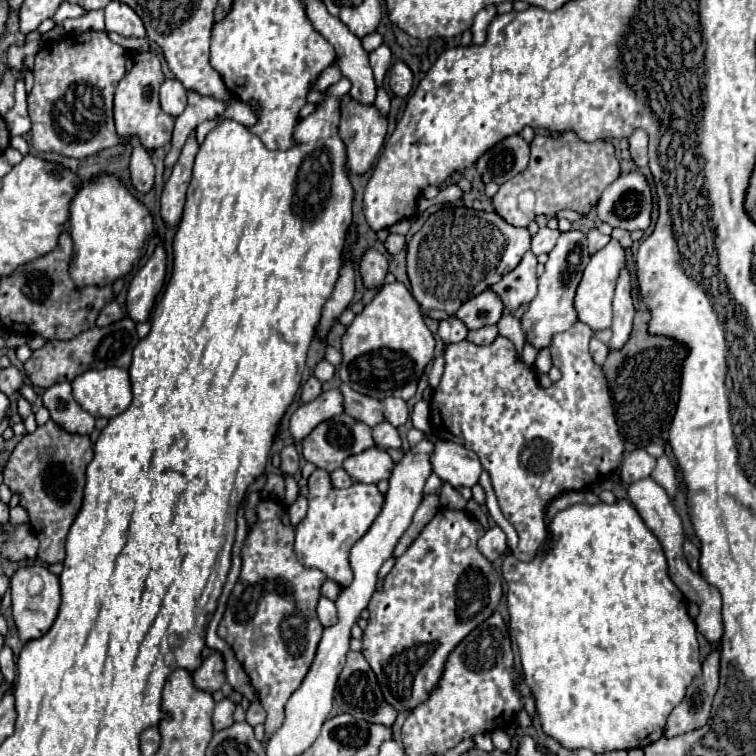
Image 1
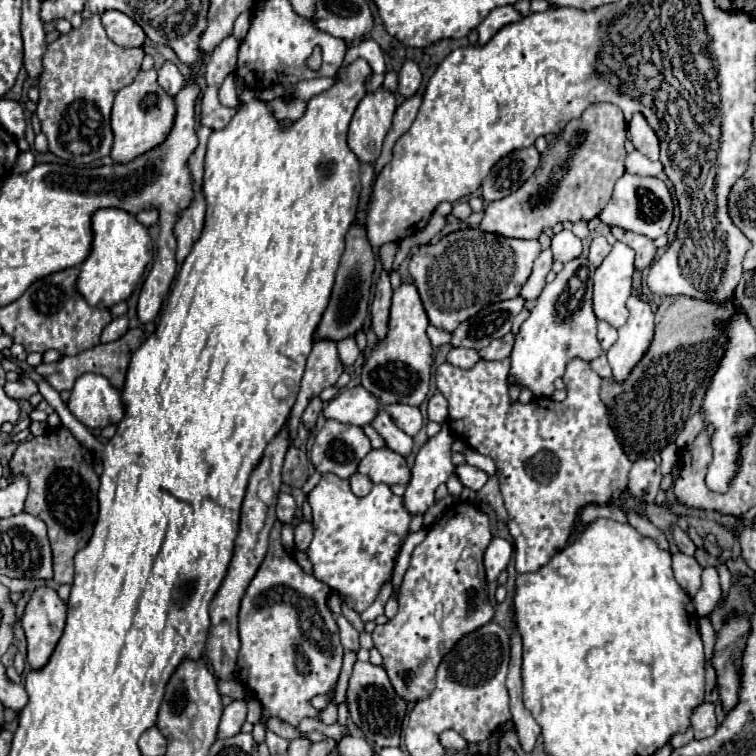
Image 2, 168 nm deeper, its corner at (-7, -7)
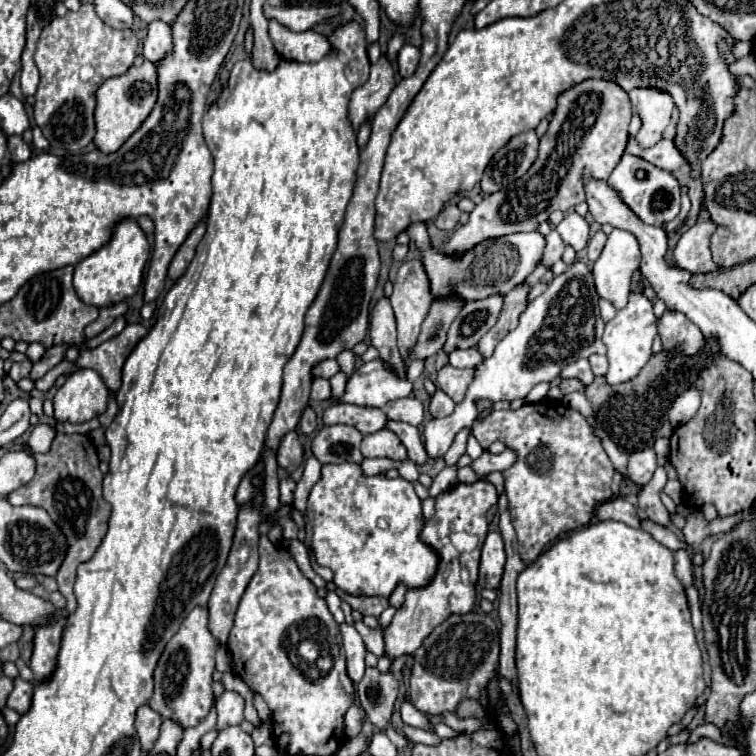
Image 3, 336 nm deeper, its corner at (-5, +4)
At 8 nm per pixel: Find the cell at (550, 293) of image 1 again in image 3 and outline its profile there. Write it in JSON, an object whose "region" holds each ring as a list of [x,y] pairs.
{"region":[[[574,261],[562,275],[554,277],[546,291],[536,297],[534,301],[528,303],[526,311],[522,313],[520,317],[520,323],[514,331],[510,331],[494,349],[492,357],[484,359],[480,363],[480,367],[476,369],[476,377],[472,381],[472,385],[468,387],[468,393],[464,397],[462,403],[456,405],[454,413],[444,418],[430,419],[426,425],[424,425],[424,449],[428,453],[430,459],[438,459],[438,457],[444,457],[446,455],[446,449],[452,445],[454,441],[454,435],[464,429],[464,427],[472,427],[474,419],[478,417],[478,411],[474,407],[474,401],[476,399],[490,399],[490,401],[514,401],[518,397],[526,397],[528,391],[538,385],[538,383],[548,383],[552,381],[554,377],[560,375],[562,367],[566,367],[568,363],[574,363],[582,357],[590,357],[594,353],[600,353],[604,355],[606,353],[606,347],[602,343],[602,331],[604,331],[604,321],[600,319],[600,311],[598,311],[598,293],[594,289],[594,279],[592,279],[592,273],[590,273],[590,267],[582,261]]]}

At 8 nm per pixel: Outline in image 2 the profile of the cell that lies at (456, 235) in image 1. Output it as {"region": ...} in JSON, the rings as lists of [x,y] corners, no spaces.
{"region":[[[478,228],[458,230],[434,246],[422,246],[410,260],[410,274],[422,296],[430,324],[454,332],[456,326],[488,304],[516,298],[526,284],[536,256],[542,252],[538,240],[516,240],[492,236]]]}

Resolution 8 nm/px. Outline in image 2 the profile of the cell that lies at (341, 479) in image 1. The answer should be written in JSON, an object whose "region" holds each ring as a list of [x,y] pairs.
{"region":[[[354,474],[352,478],[350,478],[350,486],[352,486],[352,492],[356,494],[356,496],[366,496],[370,490],[372,490],[372,480],[368,478],[368,476],[364,476],[364,474]]]}

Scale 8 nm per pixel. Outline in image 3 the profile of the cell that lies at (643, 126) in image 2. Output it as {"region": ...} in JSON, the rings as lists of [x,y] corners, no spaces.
{"region":[[[632,89],[628,97],[632,101],[634,113],[642,121],[636,139],[642,147],[652,147],[662,139],[662,133],[670,123],[670,115],[674,109],[672,97],[658,89]]]}

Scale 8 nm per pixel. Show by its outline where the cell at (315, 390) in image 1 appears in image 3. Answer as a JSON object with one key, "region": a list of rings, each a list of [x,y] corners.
{"region":[[[310,405],[304,409],[304,413],[300,417],[300,429],[306,435],[310,435],[316,429],[316,413],[314,413],[314,409]]]}

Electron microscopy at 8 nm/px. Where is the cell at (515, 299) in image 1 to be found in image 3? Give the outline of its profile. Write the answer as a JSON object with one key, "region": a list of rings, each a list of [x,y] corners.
{"region":[[[552,229],[550,235],[546,237],[546,247],[544,247],[544,255],[542,255],[540,263],[550,269],[562,257],[562,251],[564,251],[564,243],[562,243],[560,235],[556,233],[556,229]]]}

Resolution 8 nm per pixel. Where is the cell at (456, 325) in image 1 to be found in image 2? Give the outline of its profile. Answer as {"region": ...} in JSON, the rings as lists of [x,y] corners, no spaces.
{"region":[[[452,348],[450,354],[448,354],[448,362],[450,362],[452,366],[462,368],[462,370],[472,368],[478,360],[480,360],[478,352],[472,352],[472,350],[468,350],[468,348]]]}

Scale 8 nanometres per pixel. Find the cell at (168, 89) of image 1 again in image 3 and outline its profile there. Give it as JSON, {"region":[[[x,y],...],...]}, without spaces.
{"region":[[[152,21],[148,25],[148,35],[144,41],[144,59],[152,61],[154,65],[166,57],[172,49],[172,37],[170,37],[170,27],[164,21]]]}

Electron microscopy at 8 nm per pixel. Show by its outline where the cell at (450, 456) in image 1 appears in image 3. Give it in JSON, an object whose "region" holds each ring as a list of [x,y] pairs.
{"region":[[[506,449],[500,455],[492,455],[490,451],[484,451],[478,459],[472,461],[470,467],[476,471],[478,477],[486,477],[492,471],[506,471],[514,463],[514,459],[516,459],[516,455],[510,449]]]}

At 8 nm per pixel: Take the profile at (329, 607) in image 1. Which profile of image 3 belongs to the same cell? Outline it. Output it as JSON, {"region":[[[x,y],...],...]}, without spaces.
{"region":[[[342,623],[340,625],[340,633],[344,639],[344,651],[346,651],[346,667],[348,667],[348,677],[350,681],[354,681],[354,685],[362,679],[364,675],[364,655],[366,655],[366,647],[362,643],[360,633],[356,631],[354,625],[350,623]]]}

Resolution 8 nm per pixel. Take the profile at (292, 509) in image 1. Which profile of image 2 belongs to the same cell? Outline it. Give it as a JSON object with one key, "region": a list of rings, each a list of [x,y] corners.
{"region":[[[298,524],[296,526],[296,532],[294,532],[294,542],[296,542],[296,548],[298,550],[306,550],[308,544],[312,542],[312,526],[310,524]]]}

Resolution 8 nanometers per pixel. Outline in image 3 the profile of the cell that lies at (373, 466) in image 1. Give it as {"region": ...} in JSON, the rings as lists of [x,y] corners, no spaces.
{"region":[[[380,429],[376,433],[370,433],[362,439],[360,451],[364,457],[388,457],[392,461],[406,461],[406,447],[402,441],[390,431]]]}

